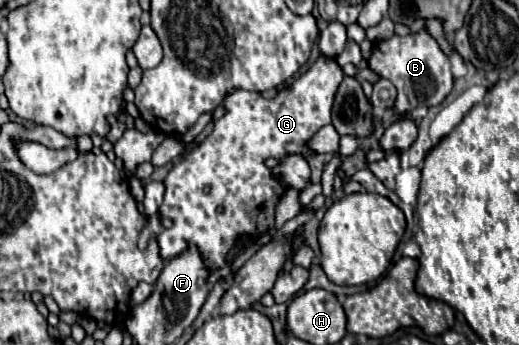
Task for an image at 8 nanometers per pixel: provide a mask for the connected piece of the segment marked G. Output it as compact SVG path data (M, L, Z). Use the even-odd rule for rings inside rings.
M319 57L299 79L295 79L289 87L283 87L273 99L265 99L261 93L245 91L245 89L233 89L225 95L223 107L227 113L215 121L213 131L207 135L207 139L193 151L185 153L181 157L181 163L175 163L173 169L165 177L165 199L159 207L161 217L171 219L173 225L169 229L163 229L157 235L159 243L159 255L161 259L169 261L189 247L197 247L203 265L209 271L223 269L229 257L229 251L237 245L239 239L249 237L257 239L273 229L275 225L275 209L279 199L285 195L287 187L281 179L275 177L275 173L265 165L265 159L283 159L287 155L315 155L313 149L309 149L311 137L325 125L331 123L331 107L337 93L337 87L343 79L343 71L337 65L337 61L325 61L325 57ZM209 185L211 191L205 193L203 187Z

